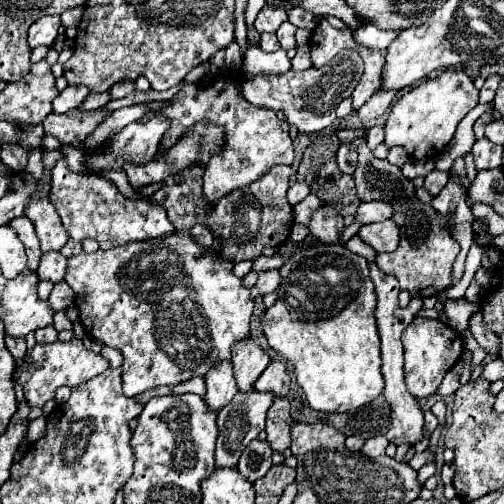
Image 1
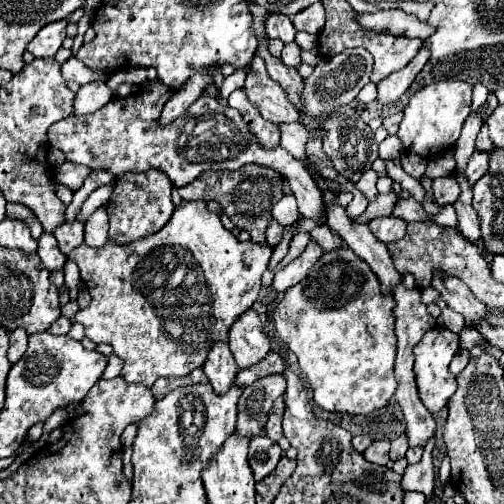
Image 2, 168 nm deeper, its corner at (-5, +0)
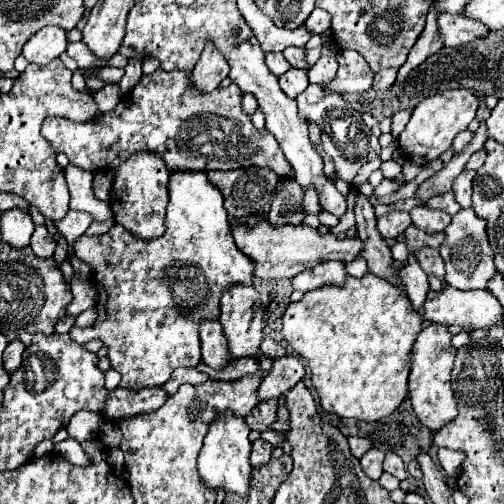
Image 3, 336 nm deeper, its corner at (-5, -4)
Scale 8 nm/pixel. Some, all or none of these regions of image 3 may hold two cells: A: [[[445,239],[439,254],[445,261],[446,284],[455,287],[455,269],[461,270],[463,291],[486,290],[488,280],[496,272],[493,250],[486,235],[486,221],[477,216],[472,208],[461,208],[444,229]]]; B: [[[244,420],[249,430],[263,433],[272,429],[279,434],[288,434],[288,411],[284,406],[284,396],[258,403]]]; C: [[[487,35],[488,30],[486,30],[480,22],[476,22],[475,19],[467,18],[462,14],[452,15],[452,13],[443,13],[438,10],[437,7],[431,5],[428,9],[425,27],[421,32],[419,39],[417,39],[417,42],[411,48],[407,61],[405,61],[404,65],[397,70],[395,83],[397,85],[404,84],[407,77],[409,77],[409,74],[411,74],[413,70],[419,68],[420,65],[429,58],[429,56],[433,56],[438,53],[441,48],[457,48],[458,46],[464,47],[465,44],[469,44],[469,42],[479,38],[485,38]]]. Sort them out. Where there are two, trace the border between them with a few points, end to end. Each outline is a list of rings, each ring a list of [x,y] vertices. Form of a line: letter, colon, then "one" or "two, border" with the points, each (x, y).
A: one
B: two, border (278, 398), (277, 417), (273, 423), (272, 430)
C: two, border (440, 11), (435, 17), (435, 25), (444, 47)

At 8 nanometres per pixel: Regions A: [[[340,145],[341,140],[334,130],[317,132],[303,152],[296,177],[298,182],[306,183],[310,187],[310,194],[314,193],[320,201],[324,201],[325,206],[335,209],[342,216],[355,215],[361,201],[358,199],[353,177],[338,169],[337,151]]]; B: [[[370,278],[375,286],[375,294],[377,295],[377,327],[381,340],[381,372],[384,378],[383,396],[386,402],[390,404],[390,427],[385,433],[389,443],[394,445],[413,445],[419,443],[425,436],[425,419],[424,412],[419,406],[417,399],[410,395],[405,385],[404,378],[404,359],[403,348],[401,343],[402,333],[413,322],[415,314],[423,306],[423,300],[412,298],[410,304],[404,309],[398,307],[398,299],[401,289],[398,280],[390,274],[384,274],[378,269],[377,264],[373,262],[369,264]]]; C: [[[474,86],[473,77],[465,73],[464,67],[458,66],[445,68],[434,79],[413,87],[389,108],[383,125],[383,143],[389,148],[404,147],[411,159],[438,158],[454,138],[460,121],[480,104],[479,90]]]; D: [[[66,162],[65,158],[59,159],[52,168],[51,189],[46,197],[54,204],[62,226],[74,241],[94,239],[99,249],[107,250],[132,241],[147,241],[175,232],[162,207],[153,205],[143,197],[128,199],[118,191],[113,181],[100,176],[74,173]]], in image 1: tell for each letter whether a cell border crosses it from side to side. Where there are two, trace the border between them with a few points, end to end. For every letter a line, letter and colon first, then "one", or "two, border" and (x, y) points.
A: one
B: one
C: one
D: one

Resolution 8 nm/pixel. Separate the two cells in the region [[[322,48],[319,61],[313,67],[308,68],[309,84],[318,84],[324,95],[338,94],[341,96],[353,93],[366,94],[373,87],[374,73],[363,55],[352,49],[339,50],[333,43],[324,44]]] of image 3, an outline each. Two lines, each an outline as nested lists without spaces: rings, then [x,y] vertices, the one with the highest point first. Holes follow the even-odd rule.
[[[334,44],[322,45],[321,55],[319,61],[308,68],[309,84],[318,84],[319,86],[324,83],[329,83],[335,77],[338,63],[336,56],[340,51]]]
[[[342,49],[336,56],[338,68],[335,77],[324,83],[324,95],[366,94],[372,88],[374,73],[363,55],[352,49]]]

